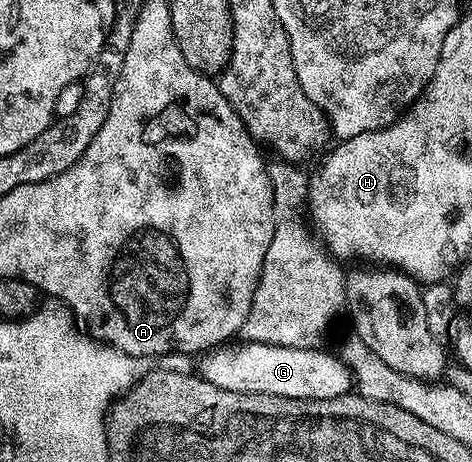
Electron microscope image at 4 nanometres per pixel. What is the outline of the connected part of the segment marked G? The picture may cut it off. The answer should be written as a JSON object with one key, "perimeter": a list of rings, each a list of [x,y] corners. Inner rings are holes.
{"perimeter":[[[256,341],[239,343],[239,346],[235,346],[235,343],[224,343],[202,354],[201,360],[203,360],[203,362],[201,362],[200,365],[198,362],[197,373],[198,376],[204,377],[209,383],[213,383],[213,387],[224,389],[225,391],[237,391],[238,393],[264,393],[265,395],[281,395],[282,397],[288,397],[289,399],[337,399],[341,395],[352,392],[353,378],[350,369],[347,368],[345,362],[338,356],[333,357],[329,353],[322,353],[323,351],[324,350],[319,347],[313,349],[298,349],[297,347],[266,345],[265,343],[257,343]]]}

